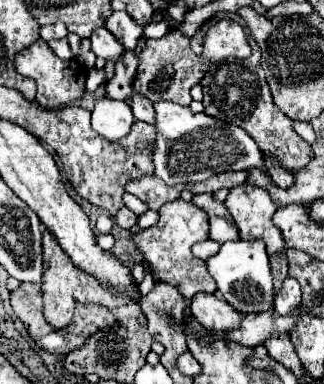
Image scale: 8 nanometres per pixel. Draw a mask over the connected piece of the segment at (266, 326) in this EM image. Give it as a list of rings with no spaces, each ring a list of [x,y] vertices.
[[[300,306],[296,310],[296,314],[292,314],[290,318],[278,318],[278,314],[274,314],[274,310],[268,310],[262,314],[244,314],[242,328],[232,330],[230,334],[222,334],[222,338],[228,342],[238,342],[242,346],[258,346],[266,338],[270,338],[270,334],[274,334],[274,330],[292,330],[294,322],[298,322],[298,314],[304,310],[306,308]]]

